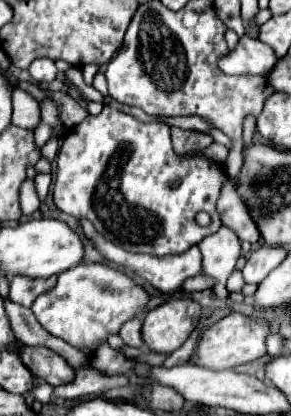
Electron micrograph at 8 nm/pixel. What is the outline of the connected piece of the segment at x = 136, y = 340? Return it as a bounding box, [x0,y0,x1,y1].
[120,319,144,347]

